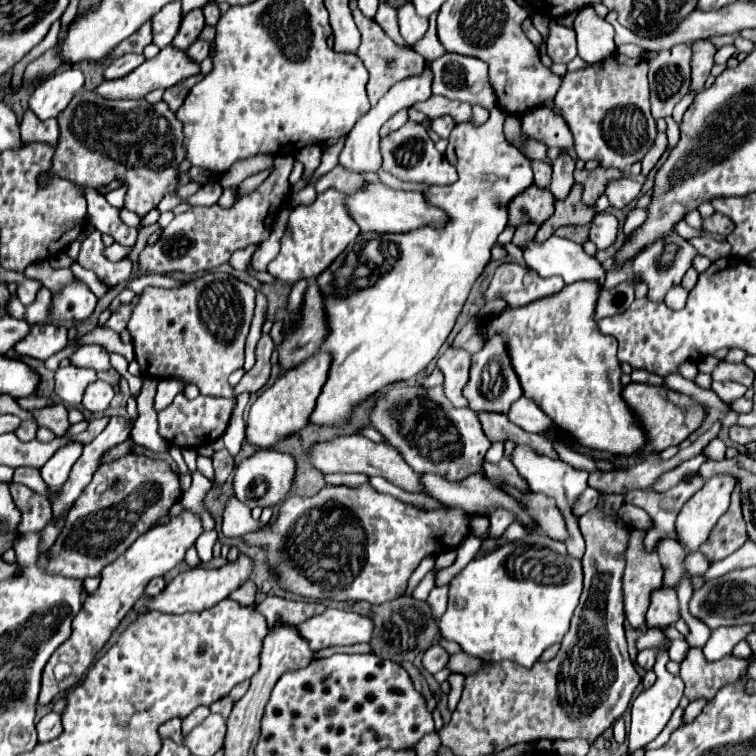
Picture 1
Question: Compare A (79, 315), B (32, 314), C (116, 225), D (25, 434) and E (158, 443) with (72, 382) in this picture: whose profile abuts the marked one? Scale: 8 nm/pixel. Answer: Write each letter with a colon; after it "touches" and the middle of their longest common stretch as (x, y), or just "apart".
A: apart
B: apart
C: apart
D: apart
E: apart

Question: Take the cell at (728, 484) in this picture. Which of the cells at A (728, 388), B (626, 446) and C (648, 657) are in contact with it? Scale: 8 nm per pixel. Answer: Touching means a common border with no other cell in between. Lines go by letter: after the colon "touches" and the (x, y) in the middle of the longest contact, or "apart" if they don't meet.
A: apart
B: apart
C: apart

